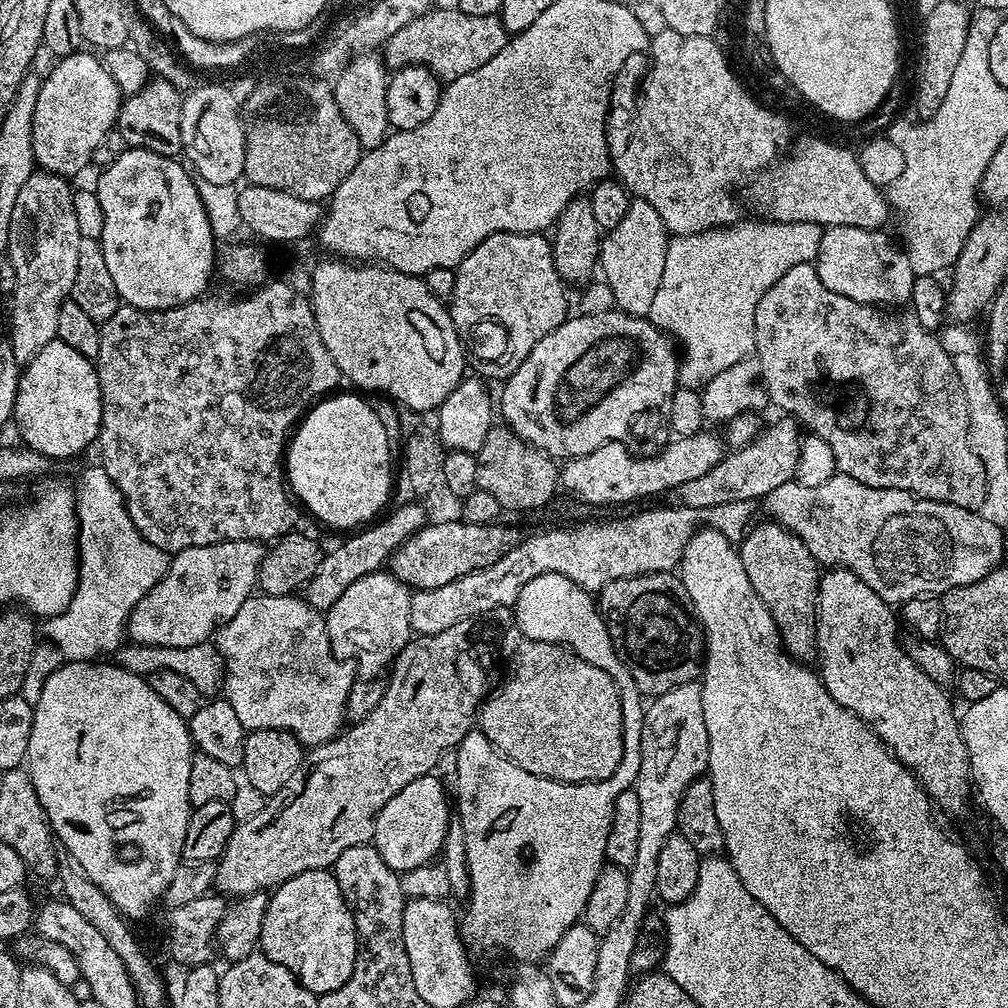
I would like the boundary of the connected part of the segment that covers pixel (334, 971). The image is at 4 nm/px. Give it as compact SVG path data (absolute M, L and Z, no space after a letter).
M329 869L294 874L269 895L258 948L266 958L286 966L317 997L347 982L356 961L356 927L351 907L342 898L342 890Z

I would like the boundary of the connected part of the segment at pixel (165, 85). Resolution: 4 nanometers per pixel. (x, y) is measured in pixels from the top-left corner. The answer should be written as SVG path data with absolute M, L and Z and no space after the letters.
M159 78L149 79L144 88L125 95L116 119L115 132L122 134L129 148L145 148L154 154L173 158L182 152L182 106L184 96L170 82Z

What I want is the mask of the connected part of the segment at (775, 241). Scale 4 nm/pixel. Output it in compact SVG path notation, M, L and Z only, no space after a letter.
M737 222L727 228L711 228L708 232L678 236L668 241L665 270L662 271L662 280L647 319L656 328L667 332L682 349L678 381L681 389L701 390L718 374L722 374L722 370L751 357L756 351L754 314L762 294L766 294L766 290L770 290L770 286L774 286L774 282L778 282L786 270L815 261L822 232L814 222L744 223Z

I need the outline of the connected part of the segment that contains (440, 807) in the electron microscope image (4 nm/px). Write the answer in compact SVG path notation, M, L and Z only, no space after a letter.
M429 774L402 786L402 790L382 806L376 819L374 843L386 866L398 873L409 872L423 864L433 863L441 855L450 819L448 796L450 800L449 789L448 792L444 789L443 782L436 774Z

